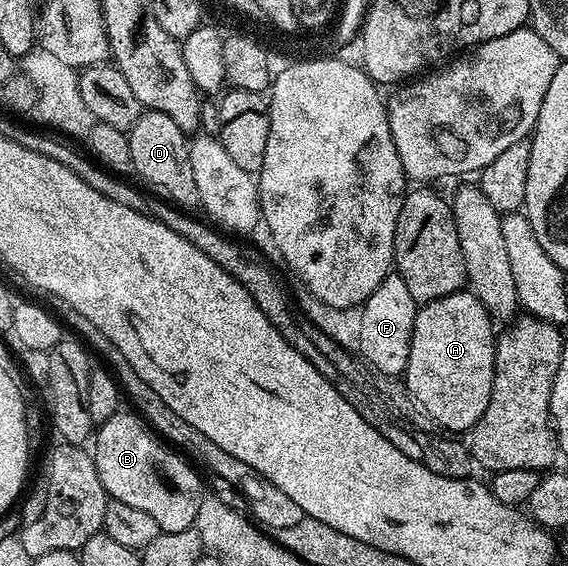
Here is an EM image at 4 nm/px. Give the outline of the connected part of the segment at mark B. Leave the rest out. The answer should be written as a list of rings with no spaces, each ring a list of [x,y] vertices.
[[[120,411],[98,426],[93,437],[95,470],[108,498],[138,507],[157,519],[160,530],[185,531],[194,526],[205,488],[194,473],[192,462],[168,445],[138,412]]]

